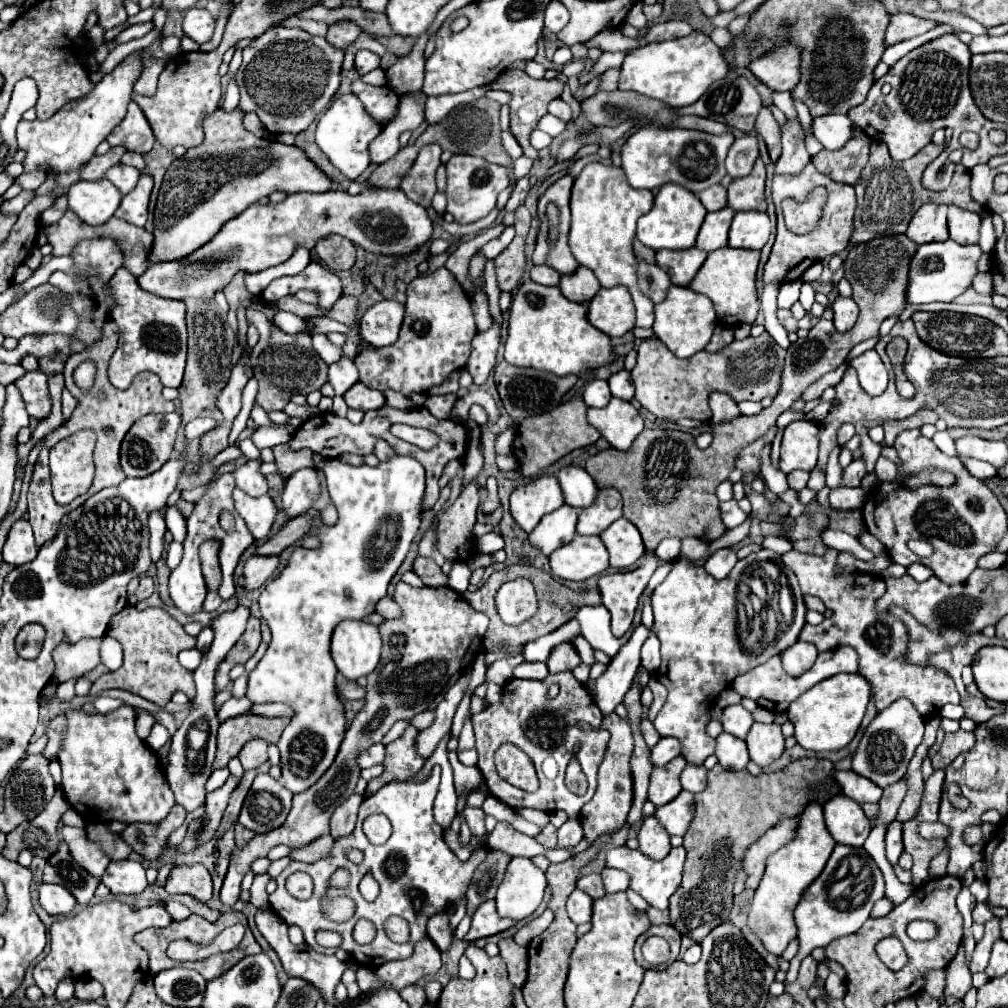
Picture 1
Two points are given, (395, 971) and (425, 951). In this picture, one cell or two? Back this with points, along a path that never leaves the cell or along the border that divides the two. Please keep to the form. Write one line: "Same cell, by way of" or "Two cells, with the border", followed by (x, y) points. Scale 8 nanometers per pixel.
Same cell, by way of (410, 963)

